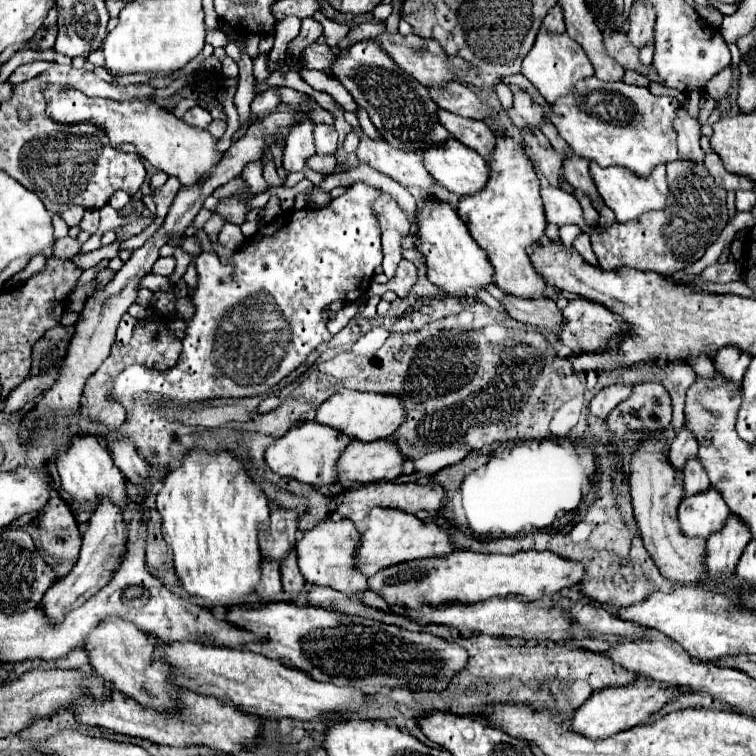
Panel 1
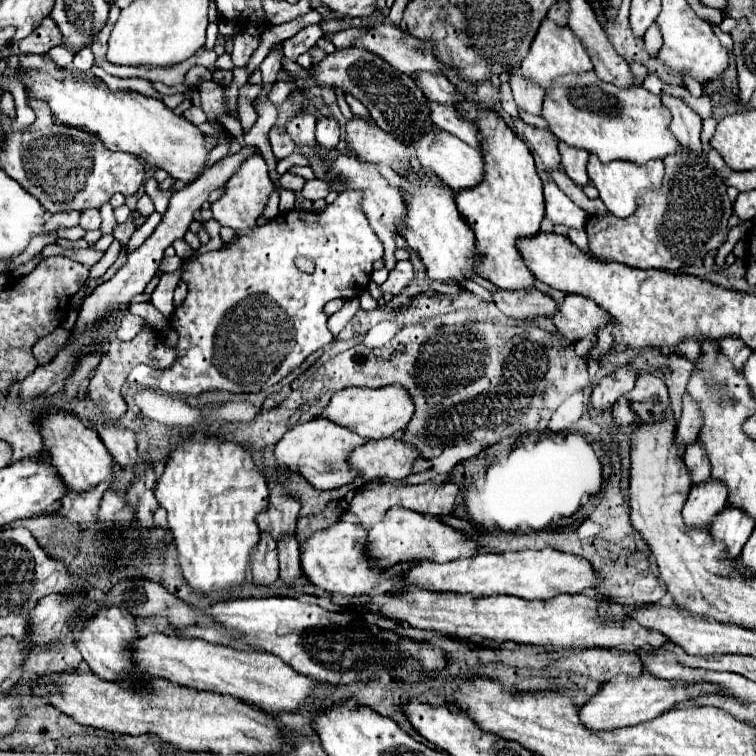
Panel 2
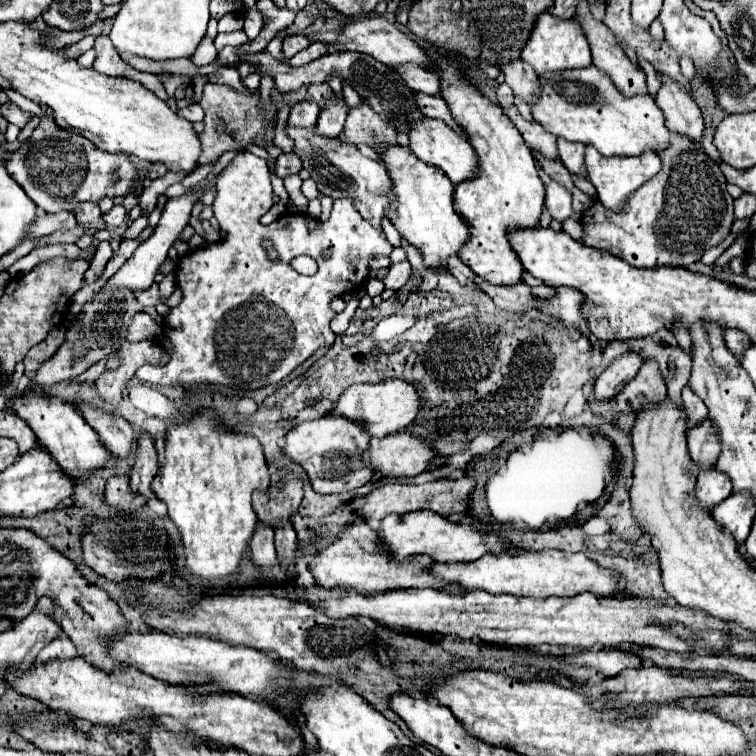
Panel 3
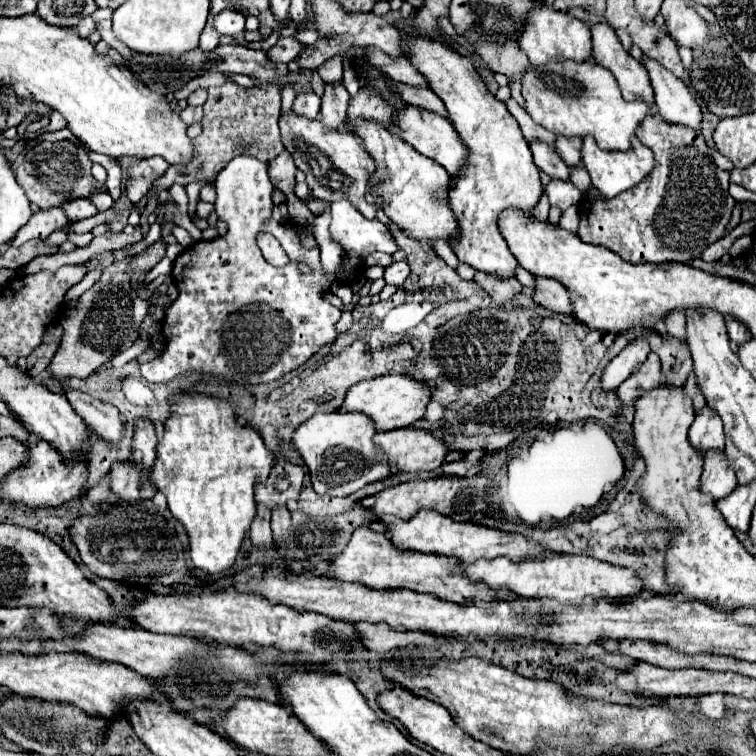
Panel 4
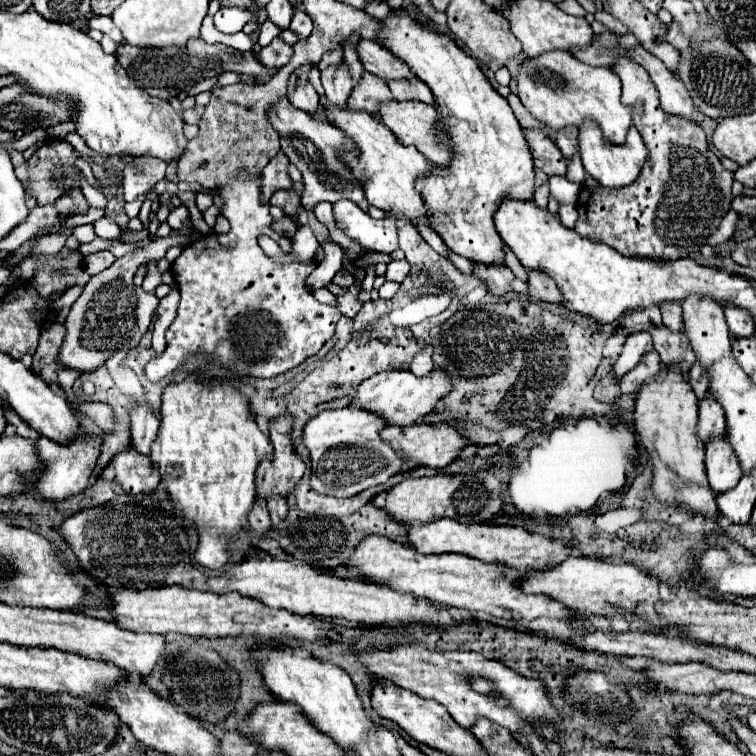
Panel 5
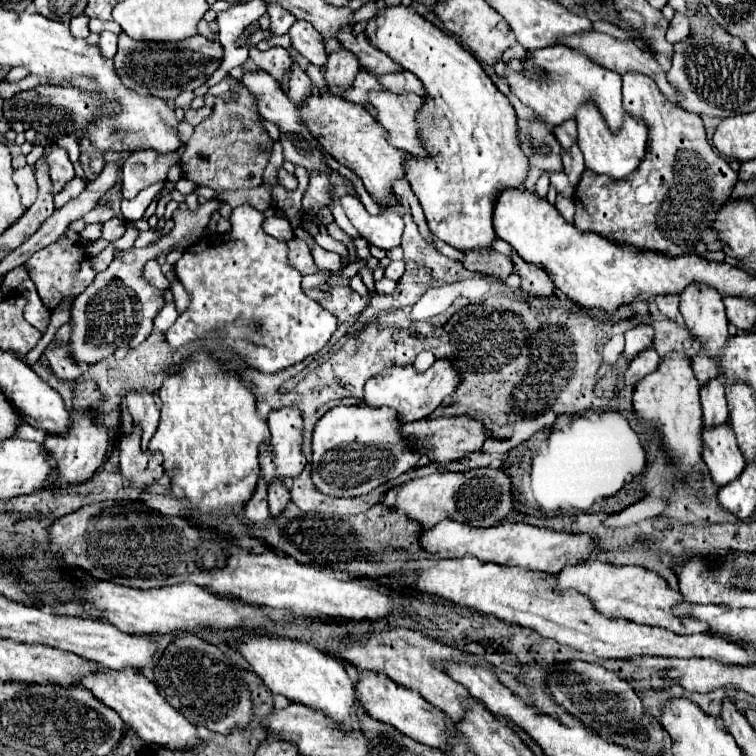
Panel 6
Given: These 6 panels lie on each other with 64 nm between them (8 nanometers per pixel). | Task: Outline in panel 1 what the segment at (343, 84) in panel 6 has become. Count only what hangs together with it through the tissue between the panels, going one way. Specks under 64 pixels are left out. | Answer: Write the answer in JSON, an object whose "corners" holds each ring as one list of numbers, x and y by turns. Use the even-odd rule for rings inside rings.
{"corners":[[316,124,316,128,314,128,314,140,316,140,316,152,318,154,332,154,332,152,336,152,338,132,336,132,334,126]]}

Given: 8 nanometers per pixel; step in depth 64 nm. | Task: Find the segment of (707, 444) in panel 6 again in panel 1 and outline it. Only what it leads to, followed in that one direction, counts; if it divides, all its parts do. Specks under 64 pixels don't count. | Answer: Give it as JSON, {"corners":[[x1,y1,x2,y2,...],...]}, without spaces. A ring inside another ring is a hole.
{"corners":[[716,488,700,492,696,496,686,496,678,508,678,520,686,536,708,538,714,530,720,530,728,518,728,506]]}

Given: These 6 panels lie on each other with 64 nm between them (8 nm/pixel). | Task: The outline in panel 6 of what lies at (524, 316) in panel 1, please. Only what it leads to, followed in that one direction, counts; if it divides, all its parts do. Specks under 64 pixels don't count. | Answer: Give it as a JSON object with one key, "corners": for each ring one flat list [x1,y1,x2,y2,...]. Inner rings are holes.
{"corners":[[488,250,488,252,462,252,464,254,464,260,462,260,462,266,466,270,472,270,472,272,480,272,484,276,492,276,494,280,506,280,508,274,512,274,512,262,496,252,496,250]]}

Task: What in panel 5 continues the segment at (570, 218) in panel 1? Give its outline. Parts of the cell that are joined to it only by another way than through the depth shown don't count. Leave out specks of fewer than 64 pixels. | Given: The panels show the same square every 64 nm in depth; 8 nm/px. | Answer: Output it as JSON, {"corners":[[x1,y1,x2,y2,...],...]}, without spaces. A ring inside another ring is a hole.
{"corners":[[550,176,550,194,558,200,558,204,574,204,578,194,580,194,580,186,566,180,566,176]]}

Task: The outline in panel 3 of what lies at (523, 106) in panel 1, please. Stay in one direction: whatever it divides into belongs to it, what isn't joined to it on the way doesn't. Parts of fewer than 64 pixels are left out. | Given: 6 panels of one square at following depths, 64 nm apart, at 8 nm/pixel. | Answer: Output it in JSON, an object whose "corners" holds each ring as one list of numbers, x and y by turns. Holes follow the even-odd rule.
{"corners":[[512,60,506,64,498,64,498,68,504,72,506,84,514,90,516,96,520,96,528,104,536,100,536,92,540,90,540,84,538,84,536,74,532,72,532,68,524,64,524,60]]}

